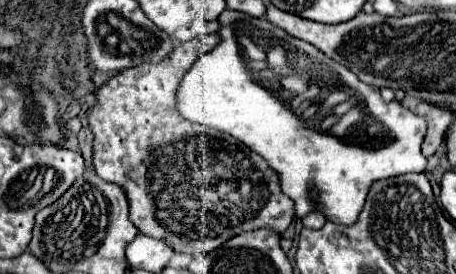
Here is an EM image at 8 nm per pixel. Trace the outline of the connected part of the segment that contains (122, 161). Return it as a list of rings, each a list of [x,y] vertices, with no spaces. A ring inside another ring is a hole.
[[[218,35],[194,37],[180,43],[172,55],[158,65],[146,63],[146,67],[116,73],[98,89],[96,103],[88,111],[90,131],[94,133],[94,169],[98,177],[124,189],[130,205],[130,219],[140,233],[160,241],[168,239],[164,243],[174,251],[190,255],[210,253],[234,235],[250,229],[270,227],[284,233],[294,219],[294,201],[282,193],[278,175],[270,171],[268,163],[258,153],[250,151],[242,141],[216,129],[190,123],[174,111],[174,91],[184,71],[192,67],[198,55],[212,51],[218,41]]]

